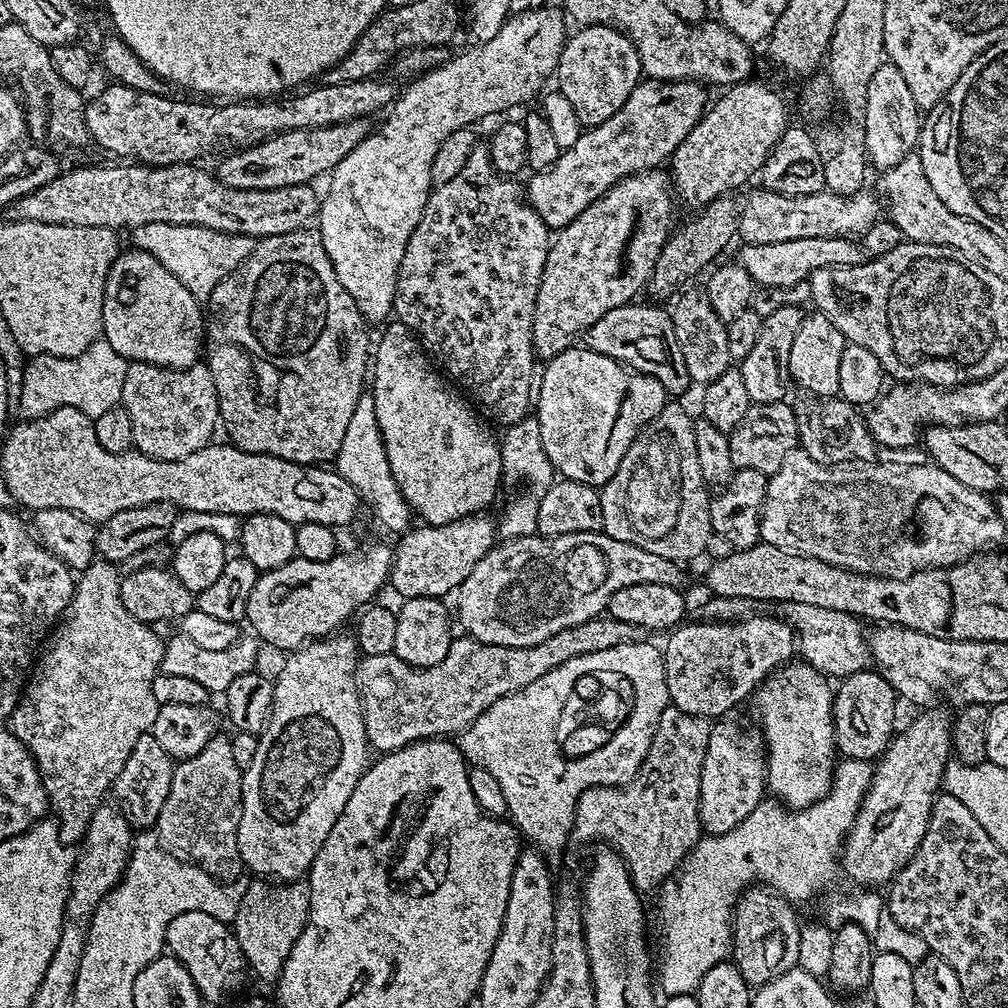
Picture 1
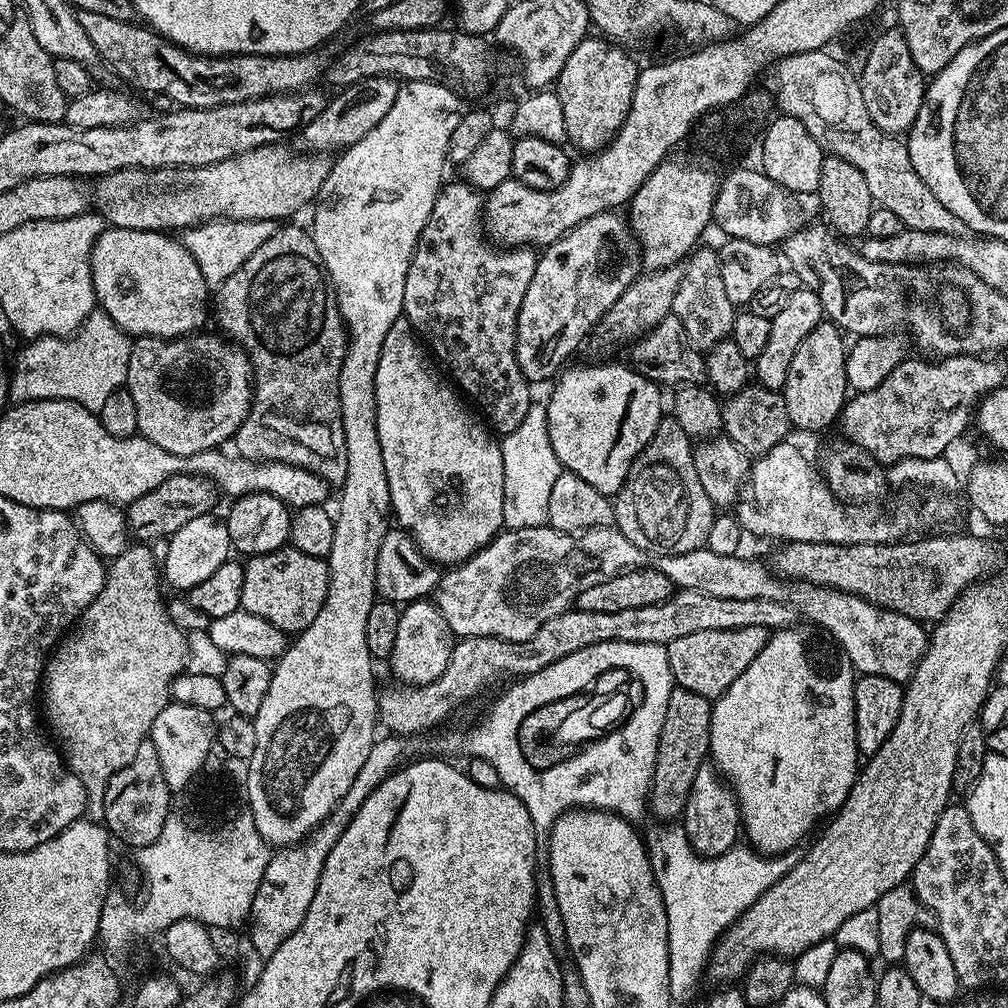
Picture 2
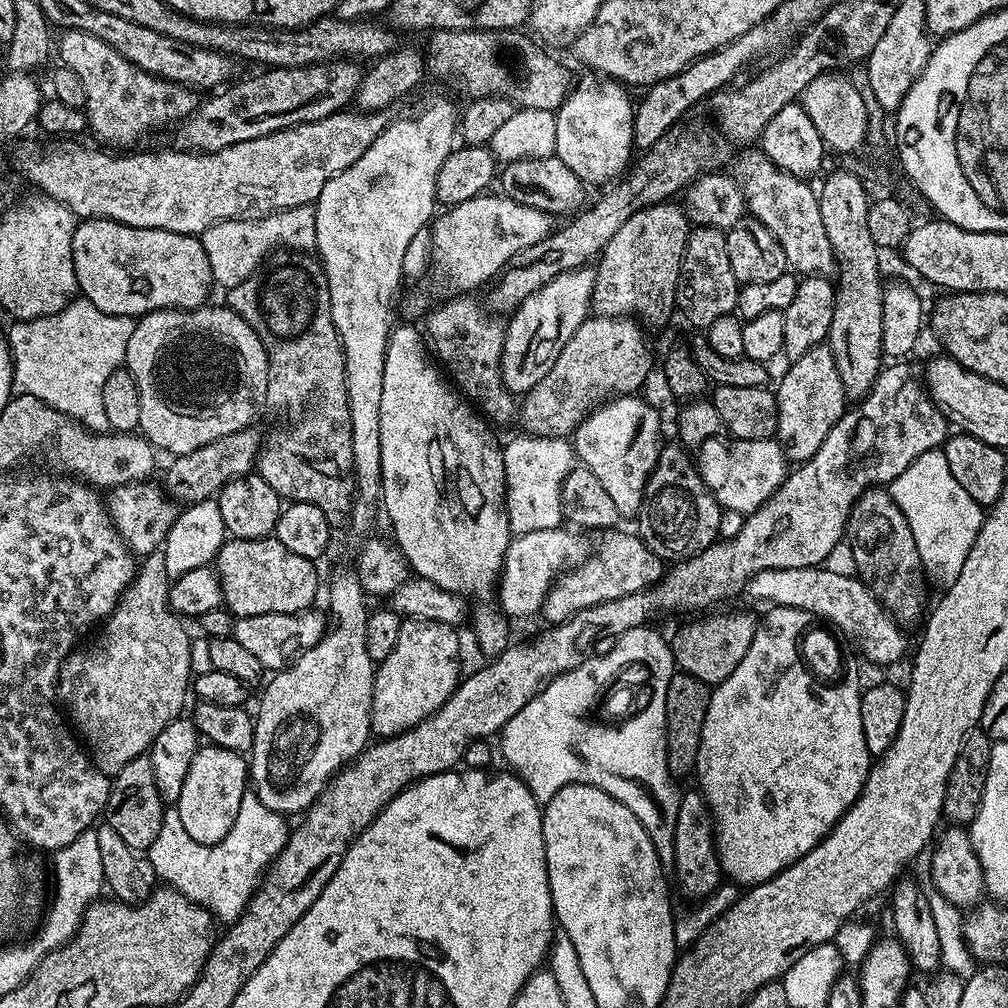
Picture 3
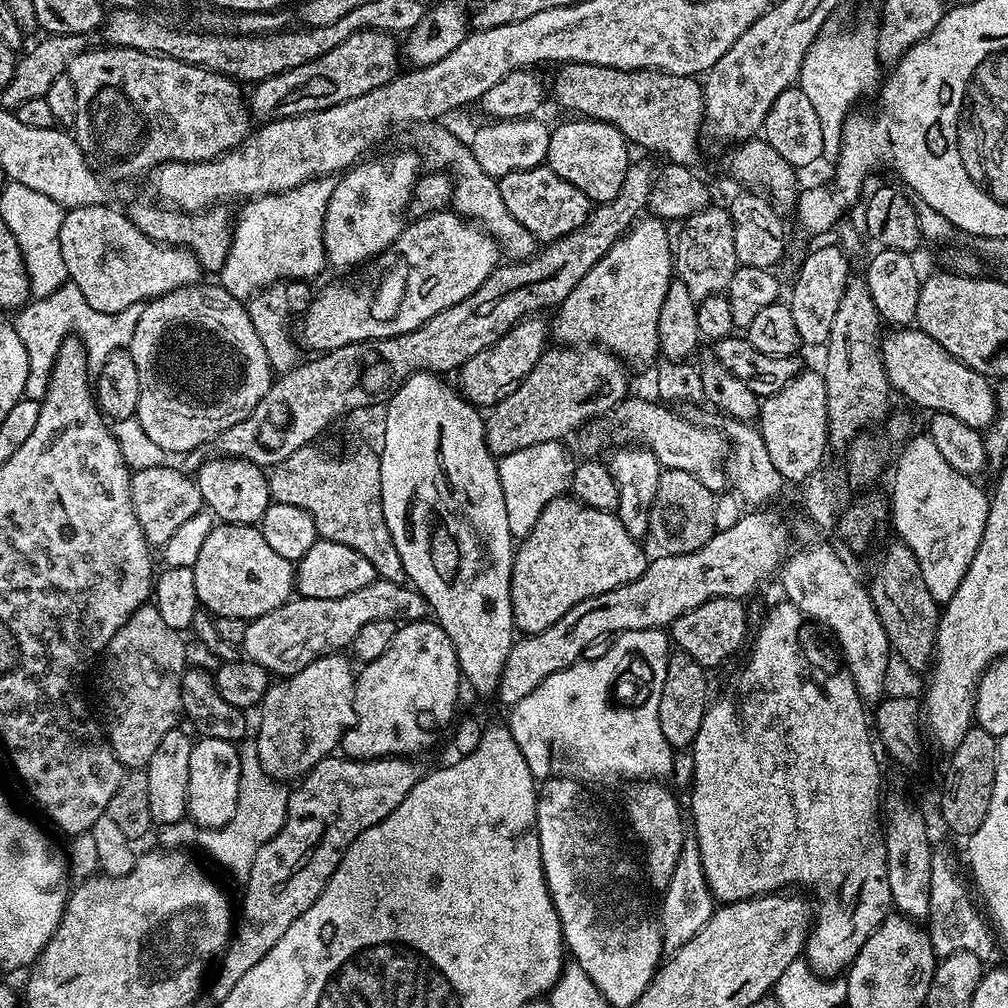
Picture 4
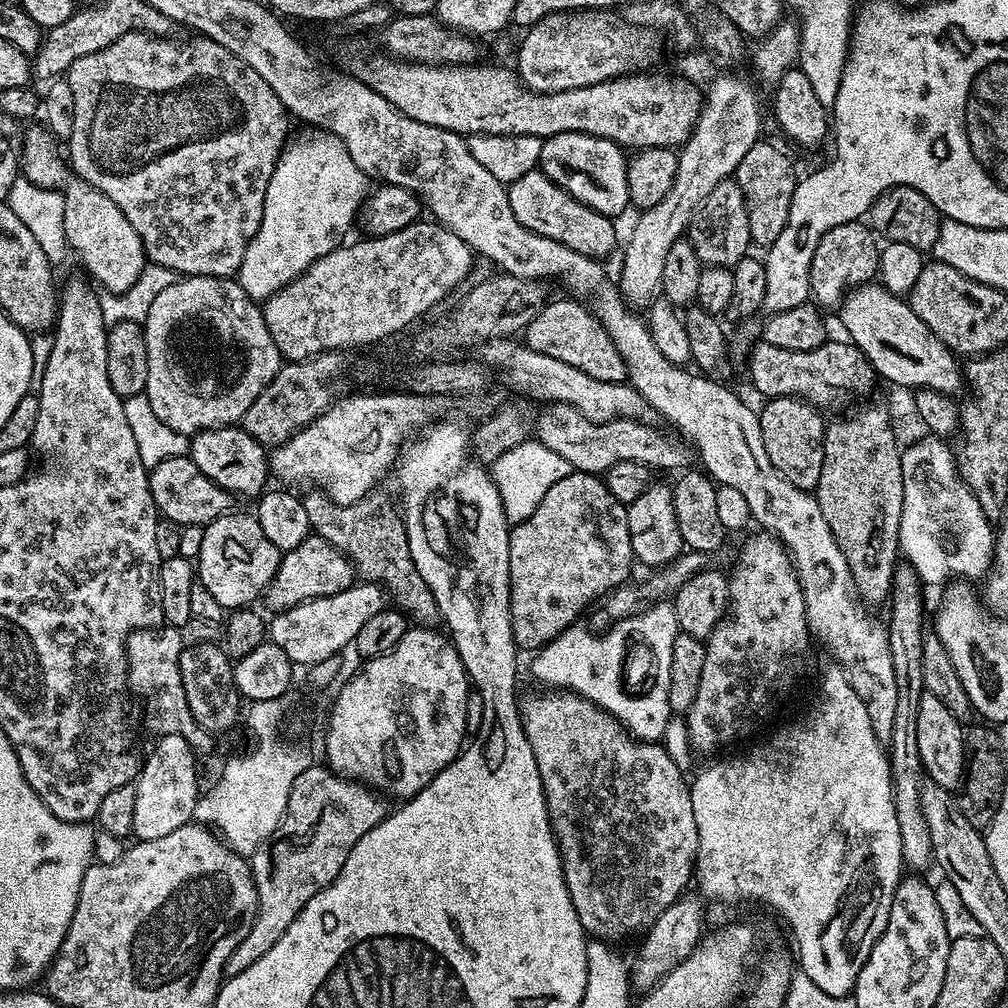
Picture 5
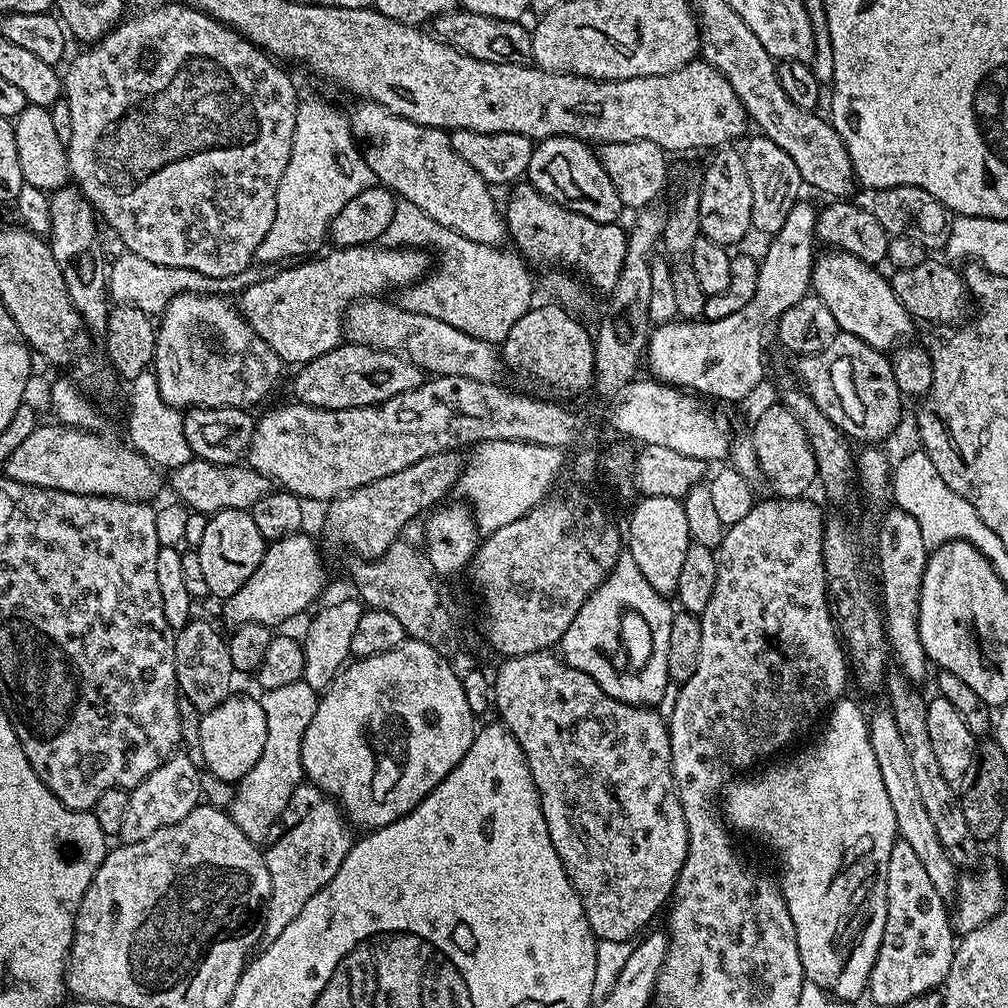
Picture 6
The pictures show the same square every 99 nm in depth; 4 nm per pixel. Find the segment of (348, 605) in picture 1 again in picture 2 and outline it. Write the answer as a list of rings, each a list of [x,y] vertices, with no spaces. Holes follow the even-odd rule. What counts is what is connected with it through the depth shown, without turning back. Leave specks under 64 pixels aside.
[[[285,546],[270,554],[253,556],[244,564],[240,607],[250,614],[258,614],[258,618],[266,618],[266,622],[285,634],[299,634],[318,618],[322,602],[326,602],[327,589],[327,559],[302,554],[302,550]]]

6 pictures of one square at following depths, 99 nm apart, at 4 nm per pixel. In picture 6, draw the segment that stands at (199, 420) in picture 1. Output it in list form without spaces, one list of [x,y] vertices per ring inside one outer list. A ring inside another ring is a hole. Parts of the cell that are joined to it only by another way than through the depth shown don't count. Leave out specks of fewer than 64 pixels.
[[[191,292],[174,298],[165,306],[156,330],[156,359],[154,373],[162,398],[170,407],[190,408],[247,408],[251,409],[280,376],[282,362],[278,354],[234,307],[233,301],[220,294]]]

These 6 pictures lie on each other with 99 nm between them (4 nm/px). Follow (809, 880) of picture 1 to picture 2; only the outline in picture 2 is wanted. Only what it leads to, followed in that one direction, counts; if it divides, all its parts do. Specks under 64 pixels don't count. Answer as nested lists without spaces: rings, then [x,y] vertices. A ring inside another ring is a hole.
[[[668,822],[663,826],[656,826],[660,828],[652,828],[649,832],[646,832],[646,847],[648,850],[648,857],[652,863],[652,869],[654,870],[654,878],[656,879],[656,885],[658,890],[662,894],[662,902],[666,906],[666,930],[668,931],[668,947],[669,949],[676,950],[680,948],[680,968],[678,964],[678,980],[680,976],[680,992],[678,988],[678,996],[684,1000],[688,1000],[696,992],[696,987],[700,984],[700,979],[705,979],[706,969],[708,962],[712,958],[712,949],[715,948],[717,942],[720,941],[721,936],[731,924],[736,921],[746,910],[750,910],[750,906],[754,906],[754,902],[758,902],[758,898],[762,898],[762,894],[766,894],[766,890],[770,890],[770,886],[774,886],[774,882],[778,882],[788,872],[790,867],[790,860],[787,855],[783,856],[765,856],[762,852],[757,852],[755,848],[751,846],[737,846],[731,848],[726,854],[721,856],[700,856],[690,846],[690,842],[686,838],[683,827],[676,822]]]

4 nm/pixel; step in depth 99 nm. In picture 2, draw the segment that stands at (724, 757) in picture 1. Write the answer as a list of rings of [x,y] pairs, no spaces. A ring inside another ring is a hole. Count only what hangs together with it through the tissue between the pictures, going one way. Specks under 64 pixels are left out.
[[[706,762],[698,774],[694,774],[694,786],[686,798],[682,827],[690,846],[700,856],[726,854],[731,848],[737,847],[739,840],[736,839],[741,839],[740,803],[711,763]]]

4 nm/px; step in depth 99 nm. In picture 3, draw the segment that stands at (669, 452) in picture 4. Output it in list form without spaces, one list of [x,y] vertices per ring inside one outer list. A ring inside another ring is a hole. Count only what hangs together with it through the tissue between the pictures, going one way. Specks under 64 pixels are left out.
[[[724,438],[707,440],[695,453],[694,463],[700,470],[700,476],[704,479],[706,487],[712,491],[712,497],[720,503],[721,509],[740,511],[743,514],[757,512],[758,509],[771,498],[782,486],[782,482],[788,477],[790,471],[789,461],[786,459],[780,441],[770,440],[737,440],[729,441]]]

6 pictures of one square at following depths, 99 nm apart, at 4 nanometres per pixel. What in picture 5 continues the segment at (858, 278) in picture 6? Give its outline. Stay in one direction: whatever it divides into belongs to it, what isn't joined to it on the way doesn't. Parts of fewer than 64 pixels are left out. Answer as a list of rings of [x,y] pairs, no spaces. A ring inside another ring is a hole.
[[[869,282],[851,289],[839,305],[839,312],[840,320],[848,331],[847,339],[871,362],[877,377],[884,379],[885,376],[890,383],[897,384],[900,388],[910,388],[909,390],[929,388],[942,393],[956,394],[960,384],[962,388],[962,368],[961,365],[960,368],[956,365],[957,357],[954,353],[934,335],[930,326],[926,326],[926,322],[922,322],[922,318],[918,318],[918,314],[914,314],[907,299],[889,292],[882,283]]]

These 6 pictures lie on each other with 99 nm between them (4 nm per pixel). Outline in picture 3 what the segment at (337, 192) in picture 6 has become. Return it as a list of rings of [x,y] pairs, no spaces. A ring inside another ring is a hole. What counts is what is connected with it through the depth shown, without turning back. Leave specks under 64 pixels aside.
[[[315,207],[286,208],[282,212],[269,212],[259,218],[223,220],[202,233],[206,258],[210,258],[213,281],[224,290],[230,290],[260,267],[273,250],[291,250],[311,253],[316,247]]]

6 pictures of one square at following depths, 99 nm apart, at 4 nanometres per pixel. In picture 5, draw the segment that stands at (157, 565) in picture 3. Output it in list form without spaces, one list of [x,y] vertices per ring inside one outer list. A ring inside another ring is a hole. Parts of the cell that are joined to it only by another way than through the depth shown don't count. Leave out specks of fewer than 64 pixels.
[[[171,626],[155,628],[139,628],[128,636],[126,659],[128,662],[128,687],[134,693],[144,696],[148,708],[156,719],[161,733],[179,734],[190,742],[192,751],[197,757],[204,758],[212,752],[213,733],[202,730],[198,722],[194,722],[194,714],[190,714],[190,706],[186,703],[186,690],[182,690],[182,674],[180,673],[180,651],[186,647],[180,641],[181,629]]]

